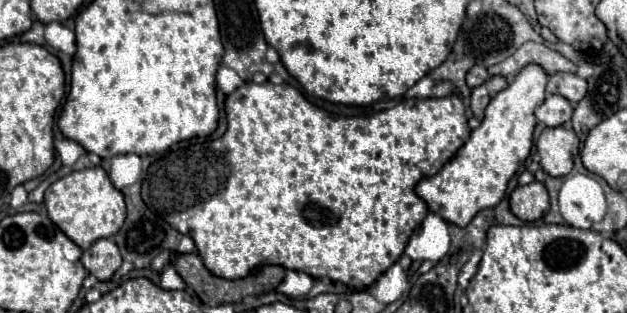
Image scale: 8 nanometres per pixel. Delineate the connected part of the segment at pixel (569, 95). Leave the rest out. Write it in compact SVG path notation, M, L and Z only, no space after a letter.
M557 72L557 74L549 76L547 92L549 94L561 94L569 102L579 102L587 94L587 80L579 78L577 74Z

